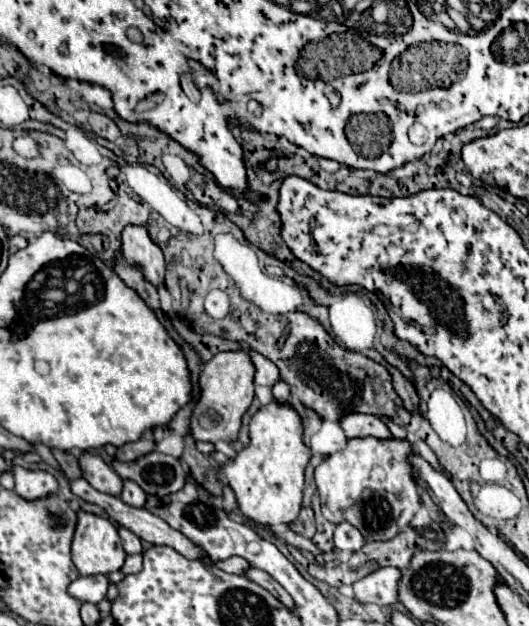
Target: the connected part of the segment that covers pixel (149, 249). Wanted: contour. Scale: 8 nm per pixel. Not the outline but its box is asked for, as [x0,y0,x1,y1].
[122,225,164,285]

